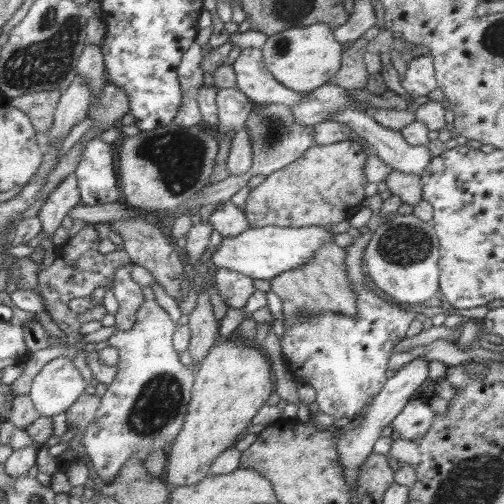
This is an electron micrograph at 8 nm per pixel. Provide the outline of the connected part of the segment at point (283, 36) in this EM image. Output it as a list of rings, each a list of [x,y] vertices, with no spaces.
[[[316,23],[268,36],[261,51],[266,69],[278,82],[292,90],[310,93],[328,83],[340,70],[344,50],[326,24]]]

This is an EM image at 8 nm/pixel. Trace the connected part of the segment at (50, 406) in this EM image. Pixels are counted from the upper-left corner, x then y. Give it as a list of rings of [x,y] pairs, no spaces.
[[[57,357],[35,376],[29,397],[41,416],[52,417],[67,412],[87,385],[72,358]]]

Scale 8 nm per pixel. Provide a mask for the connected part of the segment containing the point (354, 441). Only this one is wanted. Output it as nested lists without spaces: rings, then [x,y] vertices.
[[[416,358],[405,364],[401,369],[395,372],[395,374],[387,378],[382,390],[372,399],[366,415],[360,419],[358,427],[352,427],[344,431],[344,433],[337,434],[337,454],[340,466],[343,468],[344,478],[346,484],[351,491],[352,498],[354,498],[354,492],[358,487],[358,476],[360,476],[360,468],[362,468],[362,462],[366,462],[366,458],[373,454],[374,445],[376,440],[380,438],[380,432],[384,430],[391,422],[398,416],[398,413],[402,411],[404,405],[411,399],[412,394],[420,388],[420,385],[429,378],[429,364],[428,358]]]

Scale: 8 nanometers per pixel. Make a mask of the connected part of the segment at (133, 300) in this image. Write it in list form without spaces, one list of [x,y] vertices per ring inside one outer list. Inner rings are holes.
[[[132,262],[116,269],[112,290],[120,307],[116,312],[115,325],[119,332],[130,330],[136,322],[136,314],[145,302],[142,286],[132,279]]]

